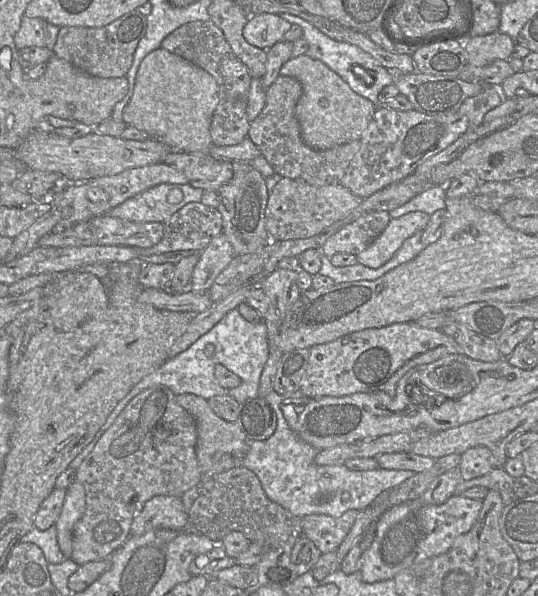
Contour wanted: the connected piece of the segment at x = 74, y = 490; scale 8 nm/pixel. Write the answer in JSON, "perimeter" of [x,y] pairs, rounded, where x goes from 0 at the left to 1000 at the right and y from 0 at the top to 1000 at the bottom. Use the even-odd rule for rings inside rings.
{"perimeter":[[[138,805],[123,822],[117,851],[102,878],[106,908],[121,936],[130,936],[132,933],[136,888],[141,876],[156,861],[158,847],[160,832],[156,815]]]}

